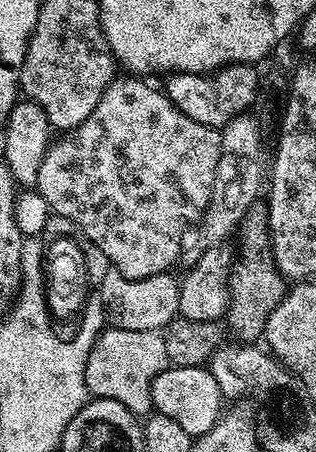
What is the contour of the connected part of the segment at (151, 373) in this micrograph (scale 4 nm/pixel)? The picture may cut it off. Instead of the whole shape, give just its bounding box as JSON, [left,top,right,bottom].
[85,328,169,415]

